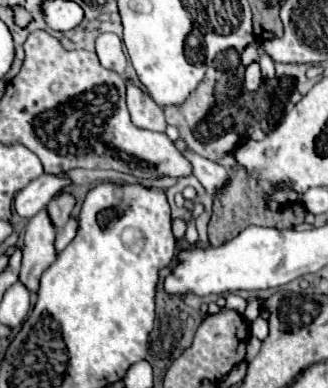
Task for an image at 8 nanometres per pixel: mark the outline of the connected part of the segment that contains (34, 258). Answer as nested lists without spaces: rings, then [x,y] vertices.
[[[47,209],[39,211],[29,219],[25,239],[23,239],[23,265],[19,273],[19,281],[25,283],[29,291],[39,289],[41,273],[55,261],[57,253],[53,247],[57,229],[47,213]]]

